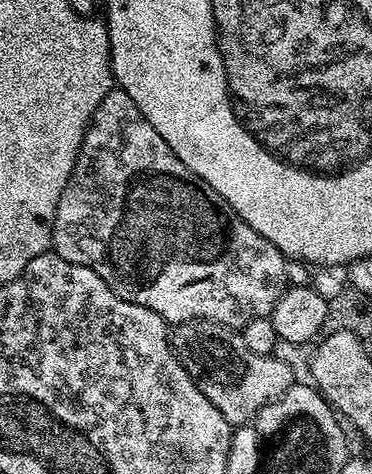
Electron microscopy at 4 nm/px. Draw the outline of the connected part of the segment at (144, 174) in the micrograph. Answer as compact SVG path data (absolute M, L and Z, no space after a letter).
M118 86L112 87L111 92L105 94L105 98L101 98L101 106L97 106L89 122L87 133L81 142L81 150L77 154L77 162L73 166L73 174L61 194L61 202L57 202L57 214L53 218L51 248L54 255L65 258L65 262L73 262L77 266L85 266L93 270L121 299L133 302L137 306L145 306L161 314L161 318L171 326L184 324L190 320L208 320L223 324L226 328L241 330L250 320L270 317L273 306L277 306L281 294L289 287L285 274L287 257L281 254L281 250L277 250L277 246L273 246L273 242L261 238L261 234L257 234L253 226L245 223L232 210L229 202L225 202L225 198L221 198L221 194L217 194L217 190L209 186L209 182L197 178L197 174L193 174L193 170L189 170L189 166L185 166L185 162L181 162L181 158L177 158L177 154L169 150L169 142L165 142L165 138L161 138L161 134L157 134L157 130L149 126L145 114L137 110L137 102L129 98L126 88Z

